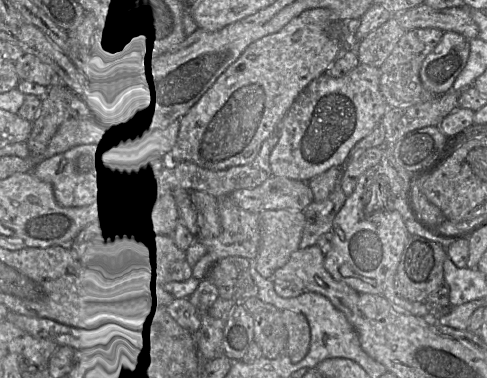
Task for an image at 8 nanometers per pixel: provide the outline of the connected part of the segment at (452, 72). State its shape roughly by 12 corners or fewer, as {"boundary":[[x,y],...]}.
{"boundary":[[447,31],[424,59],[420,79],[435,95],[452,90],[470,43]]}

